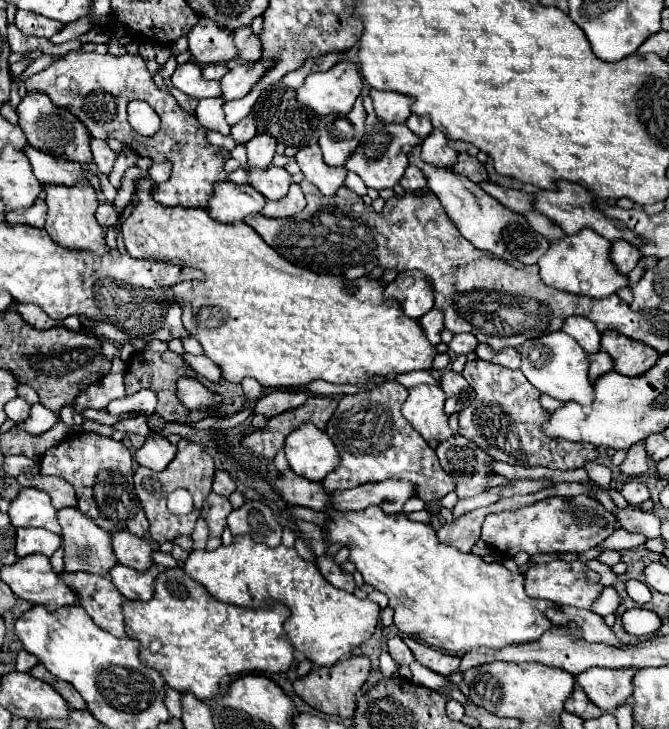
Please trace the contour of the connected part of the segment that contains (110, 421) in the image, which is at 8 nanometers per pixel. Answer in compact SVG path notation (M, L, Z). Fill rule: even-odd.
M87 409L82 413L82 415L85 419L92 419L108 426L113 426L118 421L125 420L127 418L126 413L119 416L113 416L106 409Z

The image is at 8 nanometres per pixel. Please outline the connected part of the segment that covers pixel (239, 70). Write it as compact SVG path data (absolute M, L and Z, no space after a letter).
M242 63L236 65L234 69L230 69L222 79L222 91L224 91L224 99L240 99L242 95L248 95L250 89L254 89L254 83L258 83L258 79L262 77L262 71L266 71L266 67L270 67L270 63Z

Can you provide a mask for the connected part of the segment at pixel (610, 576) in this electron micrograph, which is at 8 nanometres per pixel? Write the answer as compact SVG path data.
M594 559L594 561L588 561L586 565L600 575L600 585L602 585L602 587L608 587L608 585L612 585L612 583L618 579L618 575L614 575L614 573L610 571L610 567L602 565L602 563L596 561L596 559Z

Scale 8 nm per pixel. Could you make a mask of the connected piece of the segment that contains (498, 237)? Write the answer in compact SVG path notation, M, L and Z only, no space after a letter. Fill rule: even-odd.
M416 147L414 153L410 155L410 163L418 165L424 171L424 175L428 179L428 189L438 195L446 215L458 227L460 235L466 241L470 241L476 249L488 251L504 261L520 261L526 265L536 265L538 259L548 251L550 243L526 223L524 215L518 215L518 213L506 209L502 203L498 203L494 197L484 193L468 177L456 175L452 169L436 169L436 167L424 163L420 159L420 147Z

